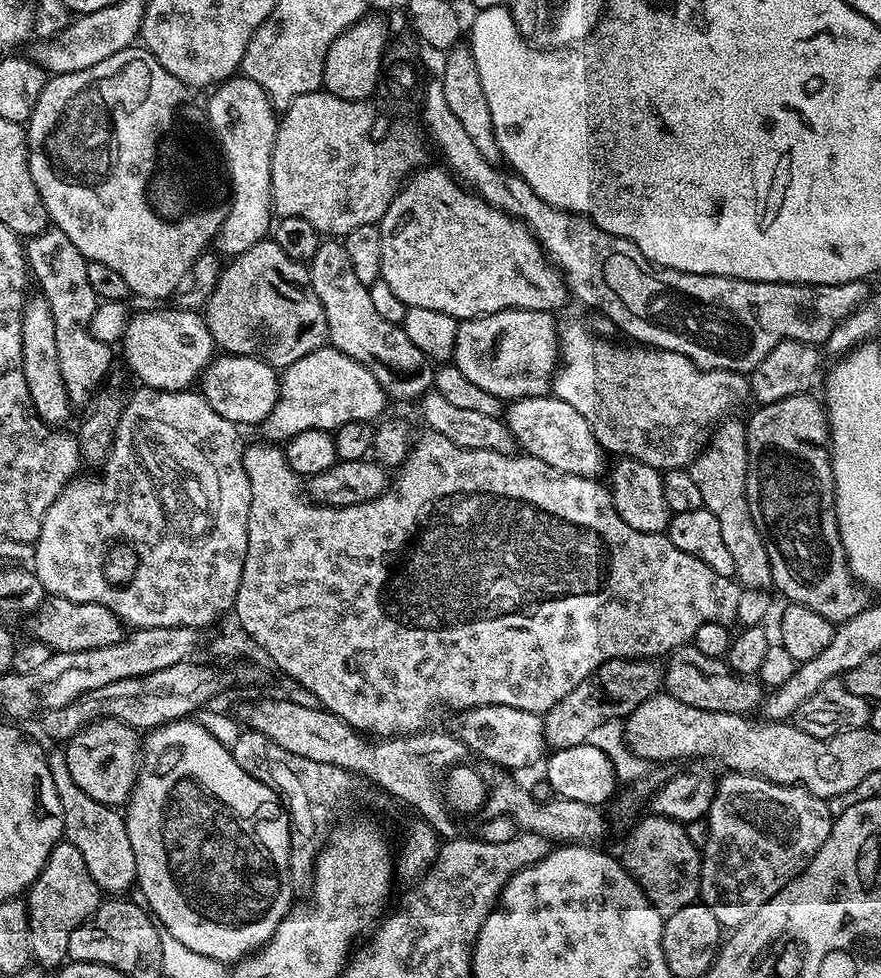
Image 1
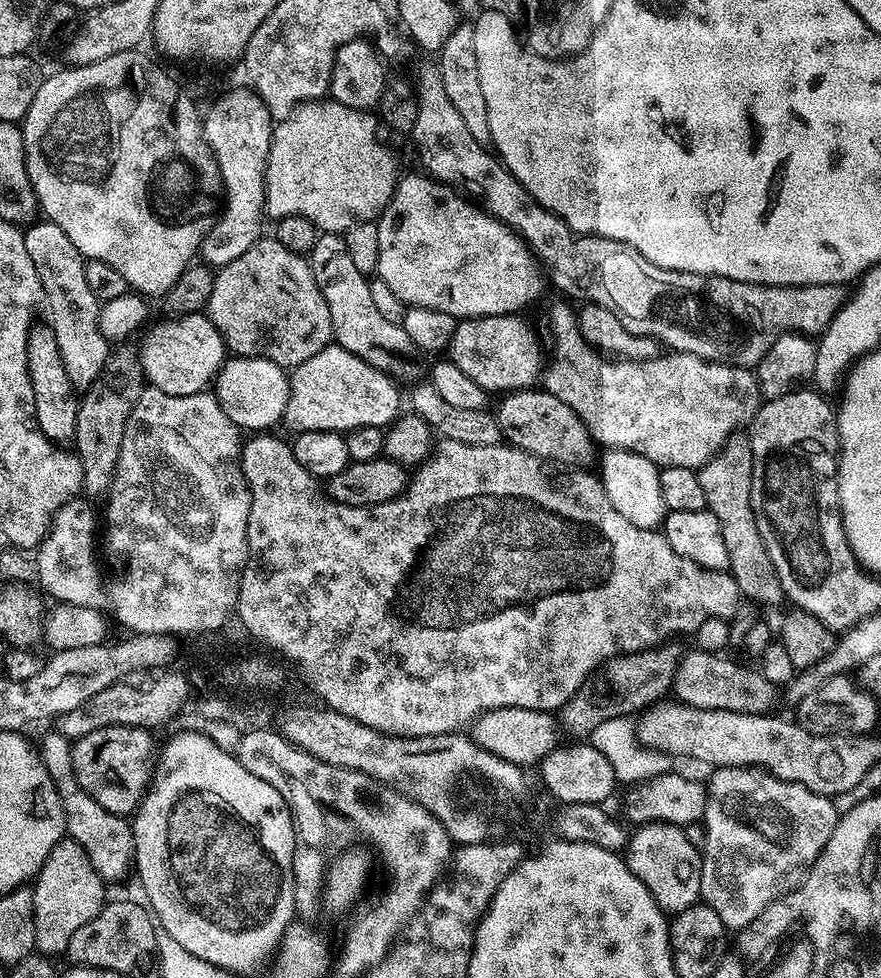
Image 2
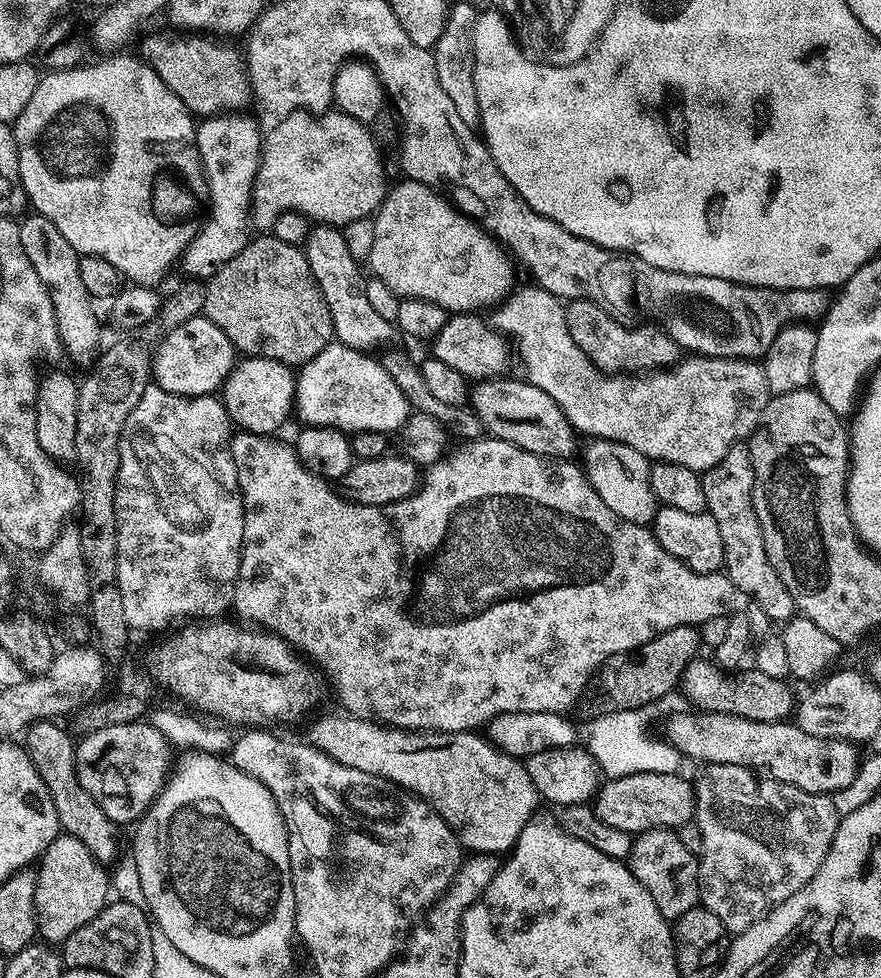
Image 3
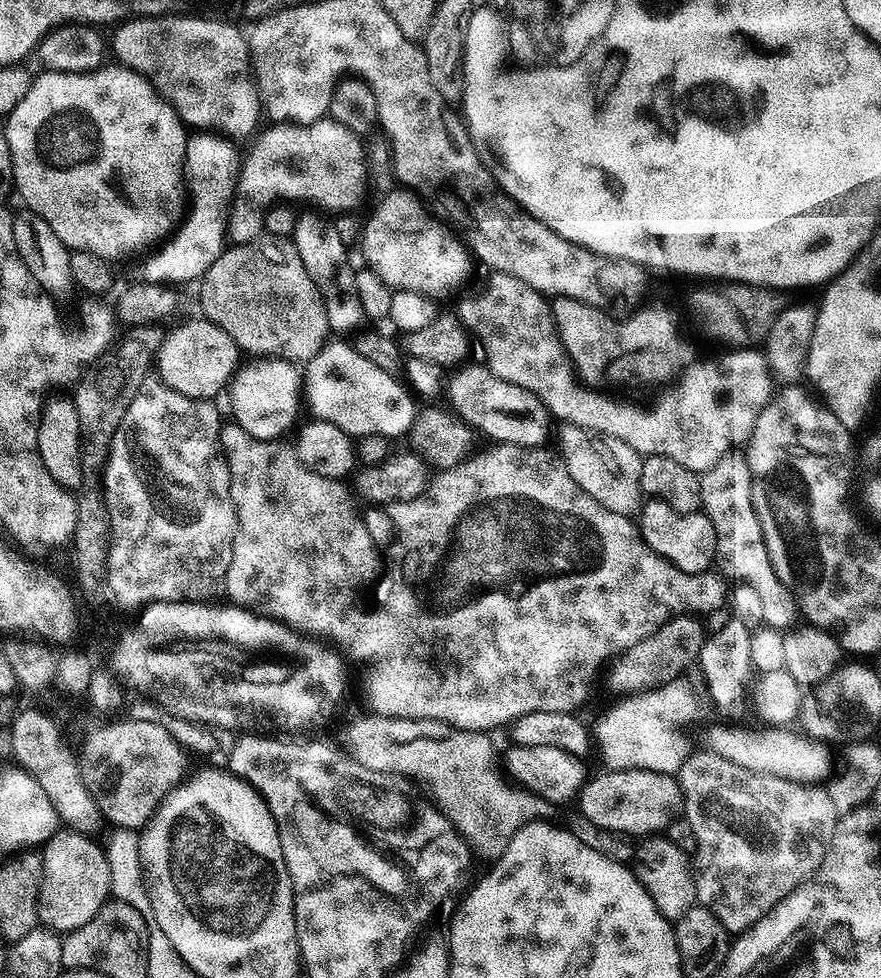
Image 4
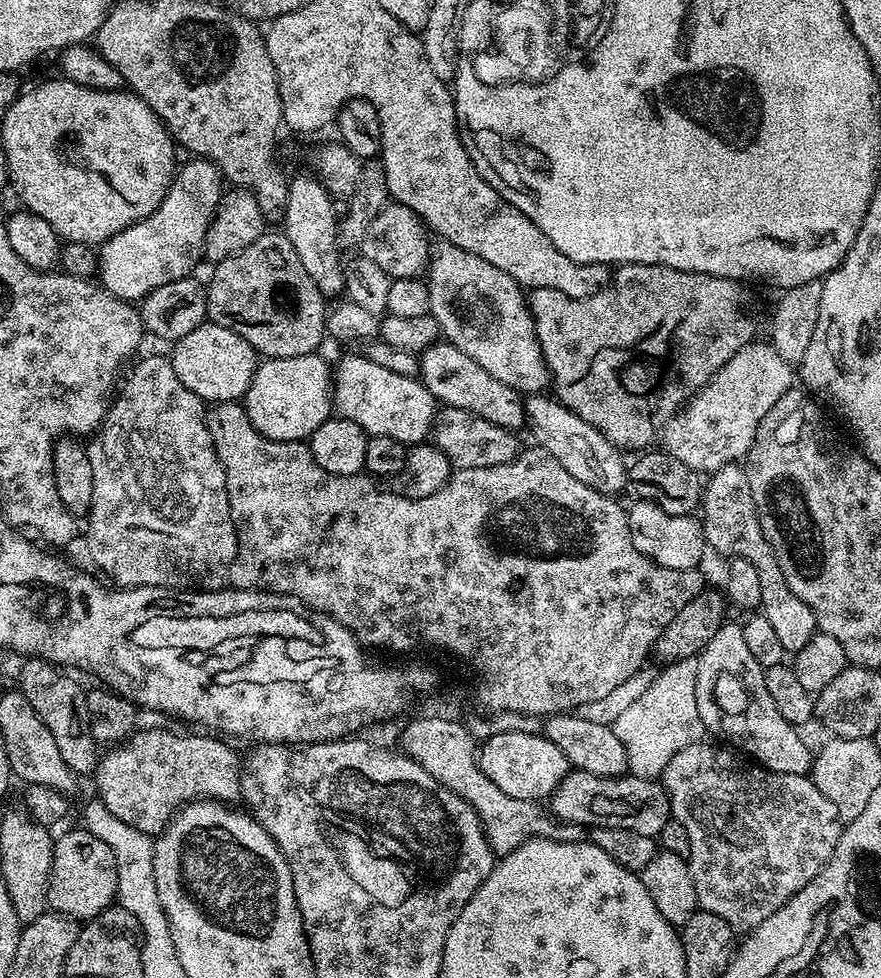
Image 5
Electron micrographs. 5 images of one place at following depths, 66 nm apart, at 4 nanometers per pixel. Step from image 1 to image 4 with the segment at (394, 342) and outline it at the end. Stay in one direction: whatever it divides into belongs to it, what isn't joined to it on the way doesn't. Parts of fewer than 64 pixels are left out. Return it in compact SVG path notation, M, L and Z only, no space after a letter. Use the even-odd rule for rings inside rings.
M301 211L297 215L296 225L290 238L296 244L298 258L302 258L302 266L306 266L306 274L314 278L314 286L318 286L322 294L329 329L333 333L346 332L350 328L357 329L360 320L362 321L362 313L358 298L352 294L356 290L354 264L348 261L348 248L344 245L339 230L327 220L329 217L319 211L313 211L304 213Z

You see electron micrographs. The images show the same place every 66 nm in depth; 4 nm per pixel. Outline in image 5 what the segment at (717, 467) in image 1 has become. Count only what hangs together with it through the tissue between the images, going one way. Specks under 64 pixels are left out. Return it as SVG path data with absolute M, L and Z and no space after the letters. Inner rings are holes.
M739 463L722 466L707 477L702 488L703 512L705 545L711 551L713 548L720 556L750 562L750 566L758 570L758 578L762 585L760 608L763 616L772 624L785 653L794 654L802 650L802 646L806 646L806 642L810 642L810 638L818 630L816 619L810 606L806 606L806 602L802 602L802 598L798 598L798 594L790 590L786 577L782 575L782 566L778 566L778 558L770 542L766 542L762 534L762 526L758 522L754 506L754 494L750 494L750 482Z

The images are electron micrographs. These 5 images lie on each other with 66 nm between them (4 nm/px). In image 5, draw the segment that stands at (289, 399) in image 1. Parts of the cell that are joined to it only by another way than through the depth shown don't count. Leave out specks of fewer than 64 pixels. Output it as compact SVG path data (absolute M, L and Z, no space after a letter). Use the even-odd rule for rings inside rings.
M344 356L340 365L334 368L334 408L343 419L358 422L362 430L369 436L389 436L398 438L398 442L406 445L423 444L429 439L438 415L438 401L432 397L430 390L419 379L394 374L386 370L386 366L378 366L378 362L370 362L367 356Z

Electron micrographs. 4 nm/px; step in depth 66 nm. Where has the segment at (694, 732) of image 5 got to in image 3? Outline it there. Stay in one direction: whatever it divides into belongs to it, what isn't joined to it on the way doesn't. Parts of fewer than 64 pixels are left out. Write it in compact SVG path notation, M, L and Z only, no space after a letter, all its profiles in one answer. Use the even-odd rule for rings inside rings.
M616 708L598 717L588 730L586 750L605 777L616 779L636 773L677 773L682 757L671 741L648 736L645 709Z

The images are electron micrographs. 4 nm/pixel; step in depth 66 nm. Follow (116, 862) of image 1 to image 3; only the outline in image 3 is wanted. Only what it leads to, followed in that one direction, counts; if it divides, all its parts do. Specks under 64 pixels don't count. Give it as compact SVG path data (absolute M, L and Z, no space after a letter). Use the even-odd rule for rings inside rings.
M46 719L27 725L22 732L22 737L24 736L22 747L32 760L32 765L38 770L42 782L46 782L46 790L50 790L54 810L58 810L61 829L67 835L85 843L86 848L94 854L99 864L111 865L110 862L116 854L118 825L110 818L106 818L106 814L102 814L98 802L94 802L94 798L90 798L90 794L86 794L86 790L82 790L76 773L74 740L71 740L56 724L59 723Z

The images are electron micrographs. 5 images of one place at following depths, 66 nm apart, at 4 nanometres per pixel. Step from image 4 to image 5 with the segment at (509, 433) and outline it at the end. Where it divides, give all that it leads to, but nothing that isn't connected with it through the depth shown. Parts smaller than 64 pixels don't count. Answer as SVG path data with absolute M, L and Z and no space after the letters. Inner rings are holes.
M447 342L431 344L425 352L419 353L419 379L428 387L430 394L441 405L458 410L466 410L478 418L486 418L486 422L494 422L494 426L520 430L525 427L525 397L516 389L498 382L474 358L462 354L454 345Z

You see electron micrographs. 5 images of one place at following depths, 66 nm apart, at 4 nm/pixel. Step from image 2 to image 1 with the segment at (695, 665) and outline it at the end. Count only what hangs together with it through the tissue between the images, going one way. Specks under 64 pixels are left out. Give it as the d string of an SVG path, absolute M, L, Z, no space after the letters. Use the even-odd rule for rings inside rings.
M695 646L676 649L667 657L664 669L664 688L667 695L686 702L686 706L698 706L698 710L729 712L735 716L752 714L766 699L765 689L759 679L751 676L737 676L719 656L702 654Z

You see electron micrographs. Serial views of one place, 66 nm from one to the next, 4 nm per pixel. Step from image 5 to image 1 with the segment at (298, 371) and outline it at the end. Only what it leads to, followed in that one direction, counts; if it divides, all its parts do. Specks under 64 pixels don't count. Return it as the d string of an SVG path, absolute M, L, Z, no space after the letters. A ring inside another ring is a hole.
M217 355L212 363L204 369L204 374L198 381L198 388L208 399L210 406L214 406L214 410L218 410L218 414L222 414L222 418L234 422L237 426L245 426L244 424L263 425L266 417L274 410L276 400L280 396L277 369L273 368L271 364L267 364L265 360L256 359L255 356Z

